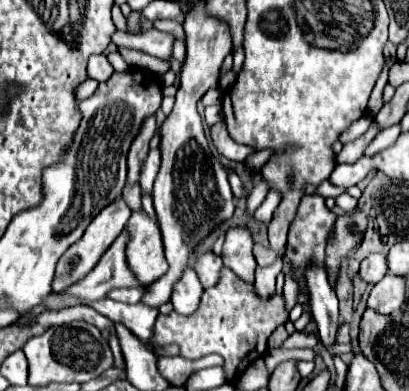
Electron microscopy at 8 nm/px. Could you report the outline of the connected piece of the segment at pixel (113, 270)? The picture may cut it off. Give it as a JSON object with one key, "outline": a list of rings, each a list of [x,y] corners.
{"outline":[[[124,229],[110,245],[110,249],[102,255],[102,259],[92,269],[92,273],[88,273],[82,281],[72,285],[72,289],[66,289],[64,293],[80,297],[84,303],[92,303],[96,299],[104,299],[106,293],[114,287],[124,287],[124,285],[138,287],[140,283],[128,269],[124,255],[128,241],[130,241],[130,233]]]}

